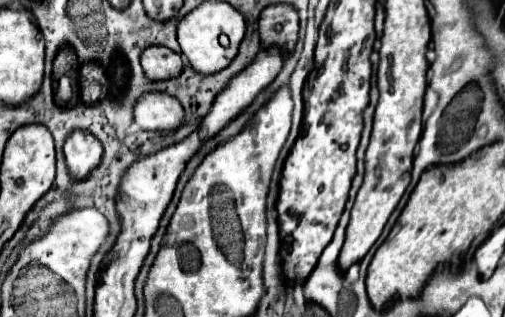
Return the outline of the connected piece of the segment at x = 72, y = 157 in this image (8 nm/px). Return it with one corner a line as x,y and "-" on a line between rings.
72,131
64,141
64,155
72,177
86,177
102,159
102,143
90,131

